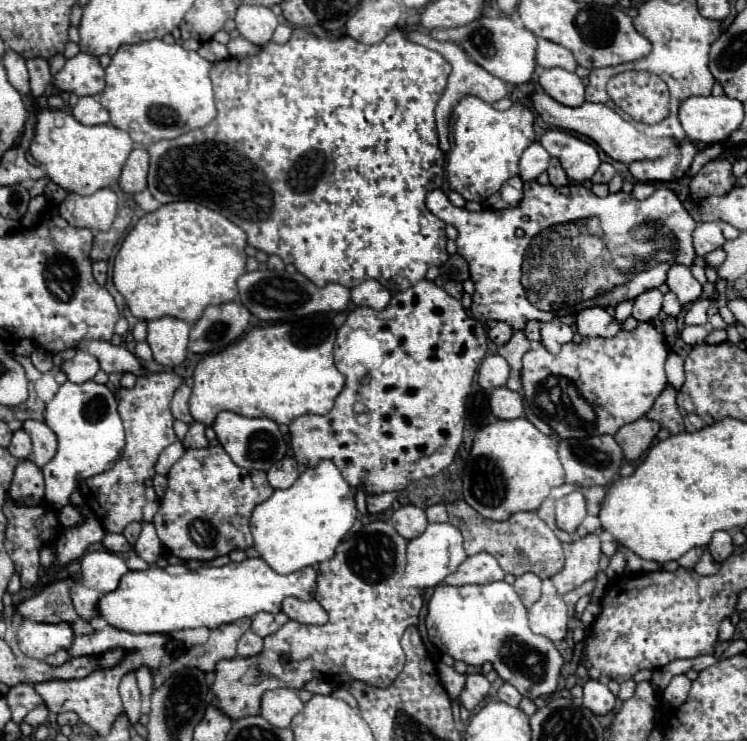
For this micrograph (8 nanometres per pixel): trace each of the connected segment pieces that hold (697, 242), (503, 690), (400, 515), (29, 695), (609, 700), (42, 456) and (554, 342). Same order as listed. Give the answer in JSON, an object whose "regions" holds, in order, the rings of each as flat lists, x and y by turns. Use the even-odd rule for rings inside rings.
{"regions":[[[700,223,694,229,694,249,696,249,696,255,700,255,700,257,722,247,724,241,726,239,724,239,718,223]],[[504,683,504,685,498,689,498,699,504,701,504,703,508,703,508,705,512,705,512,707,518,707,522,695,518,693,516,687,512,687,510,683]],[[406,505,394,511,394,529,408,541,424,533,426,525,428,525,426,513,416,505]],[[22,683,22,685,14,685,10,687,10,691,6,693,6,701,8,701,8,707,12,711,12,721,16,723,22,723,22,719,38,705,42,705,44,701,40,699,40,695,28,685,28,683]],[[590,679,584,683,584,707,588,707,592,713,596,715,606,715,614,709,614,703,616,703,616,697,610,693,610,689,596,681,596,679]],[[34,419,24,421,22,427,32,439,32,455,30,455,30,459,38,467,44,467,56,455,56,435,54,435,54,431,46,423,34,421]],[[554,319,554,321,548,321,548,323,542,325,540,335,542,335,542,341,540,341,540,343,542,343,550,353,558,353,564,343,572,341,574,331,572,331,568,325,564,325,564,323,560,323,558,319]]]}

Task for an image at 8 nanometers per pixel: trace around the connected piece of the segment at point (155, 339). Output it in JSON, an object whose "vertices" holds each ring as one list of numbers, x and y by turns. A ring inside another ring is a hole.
{"vertices":[[174,317,148,321,148,345,160,365,180,365,188,353,190,323]]}

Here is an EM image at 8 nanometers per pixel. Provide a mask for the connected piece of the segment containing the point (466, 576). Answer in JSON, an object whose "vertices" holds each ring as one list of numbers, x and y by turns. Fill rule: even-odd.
{"vertices":[[476,553,468,557,448,579,444,579,448,585,486,585,492,581,504,579,504,571,498,565,498,561,490,553]]}

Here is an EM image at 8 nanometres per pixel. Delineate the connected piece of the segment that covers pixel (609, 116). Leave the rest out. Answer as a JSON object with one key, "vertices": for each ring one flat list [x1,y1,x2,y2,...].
{"vertices":[[534,91,530,95,534,111,552,127,558,129,566,129,566,131,574,131,578,135,584,135,588,139,592,139,594,143,598,143,598,147,604,149,604,153,608,153,614,161,626,163,630,165,632,161,640,161,640,159,654,159,664,155,664,151,668,151,672,139,658,139,658,141,648,141,642,133,636,131,636,127,632,127,628,121,624,121,614,109,610,109,608,105,602,103,588,103,584,101,580,107,568,107,558,103,556,99,552,99,550,95,546,95,544,91]]}

